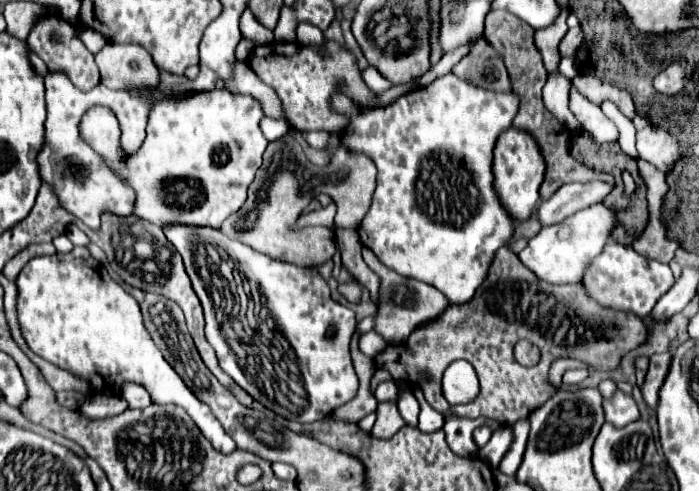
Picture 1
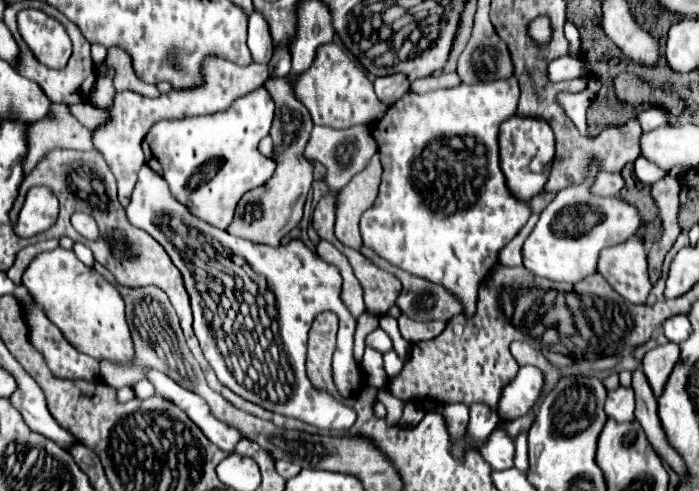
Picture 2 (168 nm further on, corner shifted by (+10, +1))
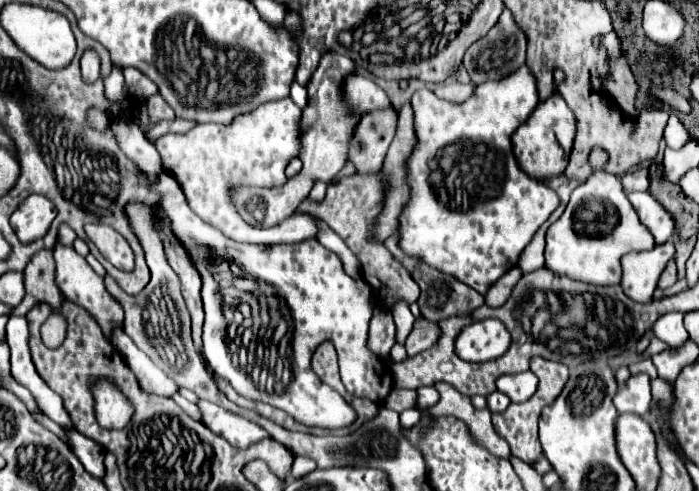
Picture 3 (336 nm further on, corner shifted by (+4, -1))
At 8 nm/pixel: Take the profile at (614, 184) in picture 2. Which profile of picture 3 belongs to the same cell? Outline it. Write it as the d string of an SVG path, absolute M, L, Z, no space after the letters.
M640 166L636 168L636 172L630 172L626 176L622 176L622 186L624 190L648 190L650 188L650 176L648 176L648 166Z

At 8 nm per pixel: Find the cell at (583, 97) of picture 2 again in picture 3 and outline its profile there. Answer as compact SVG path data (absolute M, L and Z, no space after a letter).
M592 150L590 158L594 174L578 186L570 202L548 232L546 232L546 266L556 270L556 274L568 274L572 280L596 284L596 286L614 286L622 280L622 256L630 252L642 252L654 248L654 238L640 226L636 212L628 198L624 198L622 184L614 174L604 174L604 154Z

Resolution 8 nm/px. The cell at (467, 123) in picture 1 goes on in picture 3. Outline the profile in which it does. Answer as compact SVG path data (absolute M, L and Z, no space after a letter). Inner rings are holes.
M520 66L520 70L508 74L508 78L500 78L500 80L484 82L484 84L476 86L474 92L472 92L472 96L470 96L466 102L462 102L462 104L450 104L450 102L438 98L434 92L430 92L430 90L418 90L418 92L412 96L412 108L414 108L414 116L416 116L418 146L416 146L414 154L410 156L410 160L408 160L408 168L410 168L408 180L410 180L410 186L412 186L412 196L410 196L410 202L406 204L402 216L400 216L400 228L398 228L398 232L400 232L400 236L402 236L400 246L402 246L402 250L404 250L406 254L418 256L418 258L422 258L424 262L428 262L430 266L434 266L434 268L438 268L438 270L442 270L442 272L446 272L446 274L456 276L460 282L464 282L466 286L478 290L480 294L486 294L486 290L488 290L500 276L504 276L512 266L516 266L516 262L518 262L522 250L524 250L524 248L528 246L528 242L532 240L532 234L536 234L536 230L548 220L548 216L550 216L550 214L558 208L558 204L560 204L560 196L558 196L552 188L548 188L548 186L544 184L544 180L536 180L536 178L528 176L524 170L520 170L520 166L518 166L518 162L516 162L516 158L514 158L514 154L512 154L512 142L510 142L510 138L512 138L512 134L516 132L516 128L518 128L522 122L528 120L528 116L534 112L536 106L538 106L536 78L534 78L534 74L532 74L532 70L530 70L528 66ZM456 144L460 146L460 152L452 154L452 150L448 150L450 154L448 154L446 162L444 162L442 166L432 166L432 162L436 160L436 156L438 156L440 150L444 150L444 148L448 148L448 146L456 146Z

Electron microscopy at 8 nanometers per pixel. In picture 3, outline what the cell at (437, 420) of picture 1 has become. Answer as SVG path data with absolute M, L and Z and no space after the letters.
M404 410L402 414L400 414L400 424L402 424L402 428L412 428L414 424L418 424L420 422L420 412L418 410Z

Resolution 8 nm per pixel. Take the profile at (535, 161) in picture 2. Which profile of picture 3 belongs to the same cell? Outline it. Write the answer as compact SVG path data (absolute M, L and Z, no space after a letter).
M554 92L548 100L536 106L536 110L520 126L520 130L516 130L516 136L512 136L516 160L520 168L524 168L524 172L540 180L548 176L558 176L568 166L574 136L576 136L576 116L572 110L568 110L568 104L564 102L564 98L558 92Z

